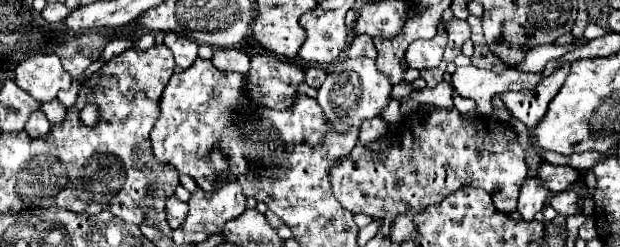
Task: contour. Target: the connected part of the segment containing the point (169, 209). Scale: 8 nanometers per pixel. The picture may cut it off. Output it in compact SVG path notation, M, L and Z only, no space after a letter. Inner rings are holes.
M170 196L166 200L166 216L168 216L168 224L172 228L178 228L182 224L182 220L188 216L188 204L178 200L176 196Z

